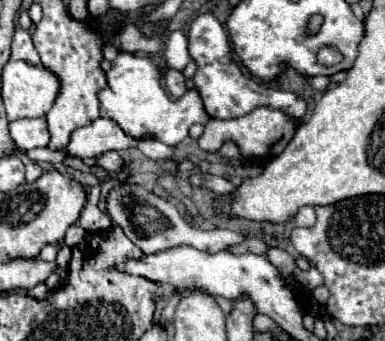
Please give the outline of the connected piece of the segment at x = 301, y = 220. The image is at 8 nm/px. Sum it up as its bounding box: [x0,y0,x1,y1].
[294,207,316,227]

